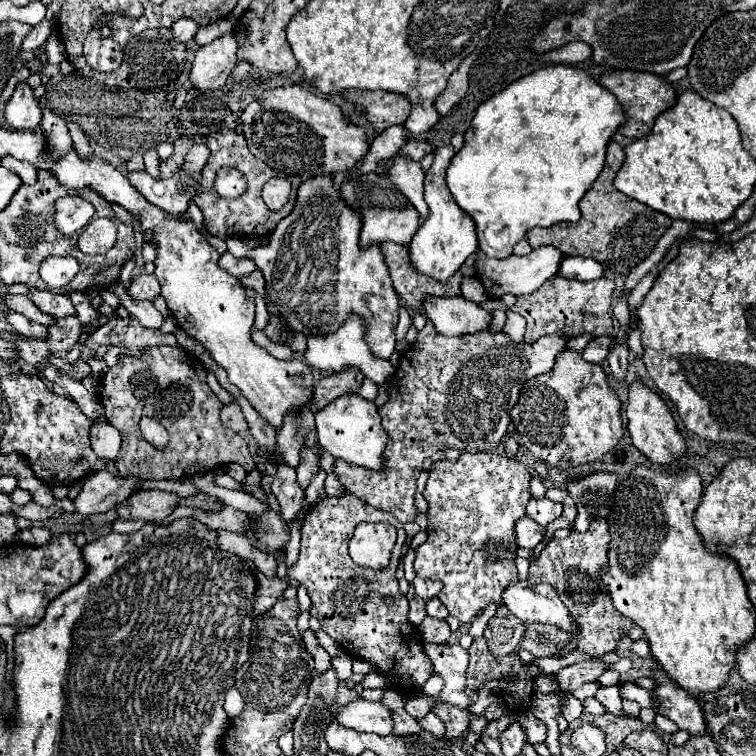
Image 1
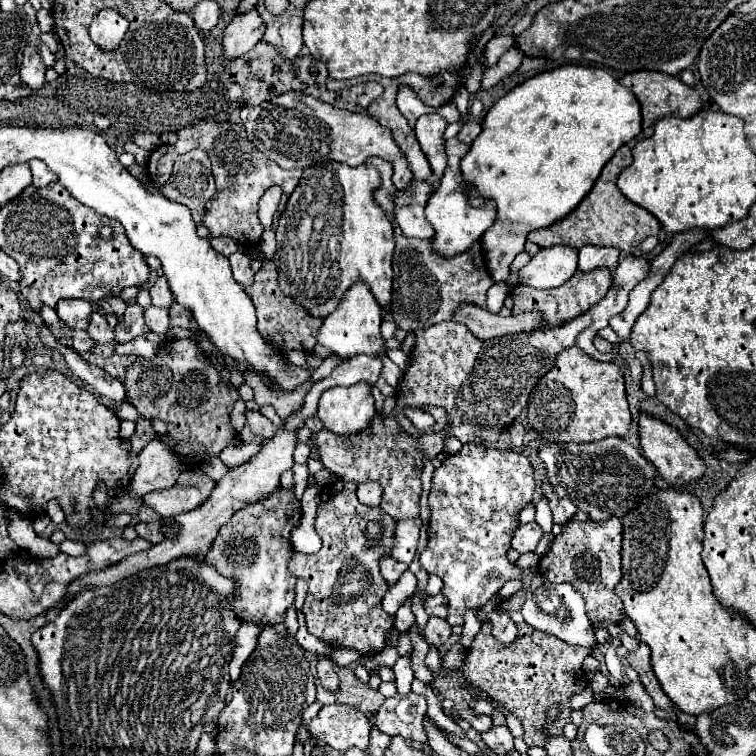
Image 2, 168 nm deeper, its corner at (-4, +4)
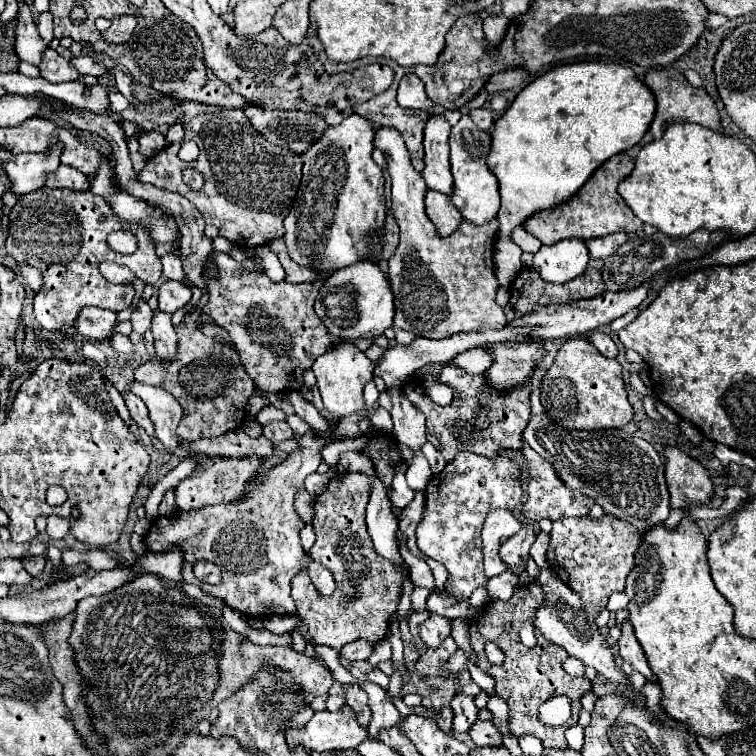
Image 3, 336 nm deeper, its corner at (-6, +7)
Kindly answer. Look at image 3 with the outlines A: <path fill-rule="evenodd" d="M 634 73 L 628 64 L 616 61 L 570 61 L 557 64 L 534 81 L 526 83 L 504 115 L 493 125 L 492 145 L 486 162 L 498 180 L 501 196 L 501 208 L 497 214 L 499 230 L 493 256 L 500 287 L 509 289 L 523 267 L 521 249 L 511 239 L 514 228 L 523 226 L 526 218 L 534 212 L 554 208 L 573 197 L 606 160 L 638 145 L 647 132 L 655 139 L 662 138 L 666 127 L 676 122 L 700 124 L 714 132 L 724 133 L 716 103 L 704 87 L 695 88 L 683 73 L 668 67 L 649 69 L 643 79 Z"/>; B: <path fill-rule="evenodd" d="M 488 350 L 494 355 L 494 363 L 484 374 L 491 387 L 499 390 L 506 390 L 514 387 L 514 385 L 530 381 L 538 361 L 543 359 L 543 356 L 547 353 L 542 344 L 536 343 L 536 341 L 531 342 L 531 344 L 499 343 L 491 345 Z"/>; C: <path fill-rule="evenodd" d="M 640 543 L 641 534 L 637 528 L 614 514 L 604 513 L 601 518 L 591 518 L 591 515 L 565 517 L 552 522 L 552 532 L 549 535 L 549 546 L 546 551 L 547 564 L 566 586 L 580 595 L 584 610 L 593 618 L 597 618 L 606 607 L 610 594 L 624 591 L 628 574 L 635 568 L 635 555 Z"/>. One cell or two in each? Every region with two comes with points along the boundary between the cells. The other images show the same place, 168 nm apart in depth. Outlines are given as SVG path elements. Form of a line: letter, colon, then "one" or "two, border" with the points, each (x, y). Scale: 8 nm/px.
A: two, border (643, 79), (643, 82), (651, 90), (656, 105), (649, 125), (649, 131)
B: one
C: one

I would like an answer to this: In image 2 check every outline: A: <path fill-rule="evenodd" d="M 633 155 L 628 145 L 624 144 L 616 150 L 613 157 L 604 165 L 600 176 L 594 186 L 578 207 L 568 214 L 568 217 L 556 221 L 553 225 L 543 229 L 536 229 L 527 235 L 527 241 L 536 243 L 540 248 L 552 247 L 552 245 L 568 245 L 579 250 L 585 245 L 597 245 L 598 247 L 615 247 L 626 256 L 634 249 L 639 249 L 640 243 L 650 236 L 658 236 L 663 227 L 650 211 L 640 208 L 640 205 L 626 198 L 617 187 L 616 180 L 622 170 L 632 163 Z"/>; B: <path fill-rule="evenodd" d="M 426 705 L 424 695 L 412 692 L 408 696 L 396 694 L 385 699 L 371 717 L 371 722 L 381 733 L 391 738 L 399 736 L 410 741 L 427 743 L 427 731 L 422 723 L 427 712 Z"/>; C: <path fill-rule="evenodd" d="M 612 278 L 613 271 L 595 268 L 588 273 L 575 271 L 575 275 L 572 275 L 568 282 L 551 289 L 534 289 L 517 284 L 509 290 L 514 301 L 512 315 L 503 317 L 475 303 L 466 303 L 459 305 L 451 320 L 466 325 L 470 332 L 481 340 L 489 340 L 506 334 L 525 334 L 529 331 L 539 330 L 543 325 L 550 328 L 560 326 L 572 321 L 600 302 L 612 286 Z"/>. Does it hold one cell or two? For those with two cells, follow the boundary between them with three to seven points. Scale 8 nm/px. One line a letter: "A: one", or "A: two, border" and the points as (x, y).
A: one
B: one
C: two, border (512, 314), (536, 311), (542, 317), (542, 325)

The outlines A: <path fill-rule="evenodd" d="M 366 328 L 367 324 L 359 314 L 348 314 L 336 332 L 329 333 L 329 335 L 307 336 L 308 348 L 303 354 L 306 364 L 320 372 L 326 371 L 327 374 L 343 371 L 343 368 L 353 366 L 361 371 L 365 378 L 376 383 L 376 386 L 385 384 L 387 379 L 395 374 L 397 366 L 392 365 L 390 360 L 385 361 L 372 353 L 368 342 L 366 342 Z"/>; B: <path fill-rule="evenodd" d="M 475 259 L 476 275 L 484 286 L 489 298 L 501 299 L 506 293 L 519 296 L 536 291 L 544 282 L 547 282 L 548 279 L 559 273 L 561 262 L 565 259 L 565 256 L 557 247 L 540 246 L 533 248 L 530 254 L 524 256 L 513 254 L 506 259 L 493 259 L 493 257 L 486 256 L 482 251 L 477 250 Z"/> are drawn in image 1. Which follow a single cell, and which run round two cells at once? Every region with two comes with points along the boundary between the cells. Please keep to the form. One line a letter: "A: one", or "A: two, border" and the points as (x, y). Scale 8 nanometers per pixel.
A: one
B: one

